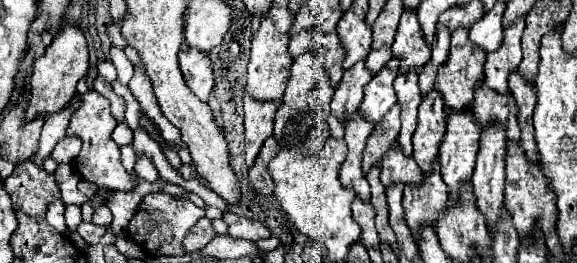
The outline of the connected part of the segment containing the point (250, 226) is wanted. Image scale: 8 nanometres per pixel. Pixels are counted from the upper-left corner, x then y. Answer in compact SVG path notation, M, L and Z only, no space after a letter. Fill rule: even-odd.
M224 213L224 221L228 223L228 231L230 231L232 237L248 239L248 241L258 241L258 239L272 237L270 229L260 221L252 221L252 219L234 215L234 213Z

